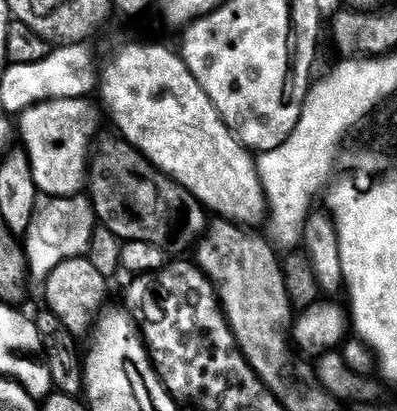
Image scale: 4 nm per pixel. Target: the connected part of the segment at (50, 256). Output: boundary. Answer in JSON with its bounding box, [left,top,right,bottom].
[24,194,99,284]

